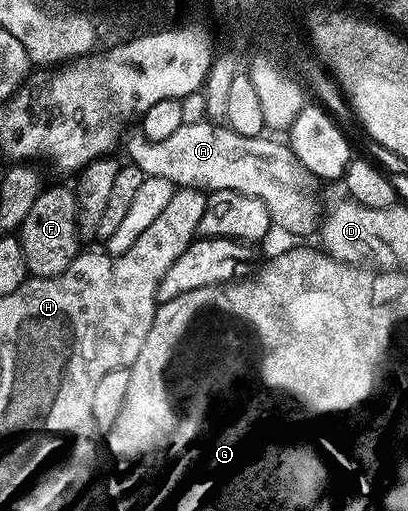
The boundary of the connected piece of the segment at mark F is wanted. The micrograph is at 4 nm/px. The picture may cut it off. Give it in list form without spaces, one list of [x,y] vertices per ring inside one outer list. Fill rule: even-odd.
[[[64,185],[57,189],[45,188],[38,195],[38,199],[34,199],[34,207],[30,207],[26,219],[22,219],[18,236],[31,276],[53,277],[66,271],[66,267],[70,267],[70,263],[82,249],[82,241],[76,230],[75,192]]]

